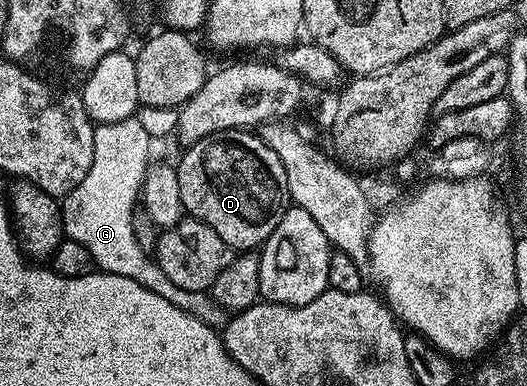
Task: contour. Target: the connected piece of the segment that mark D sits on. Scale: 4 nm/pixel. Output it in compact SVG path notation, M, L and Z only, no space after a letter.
M240 128L213 132L186 147L182 153L183 159L177 162L176 176L184 211L213 228L213 232L217 232L217 236L221 236L232 251L251 252L262 247L273 228L281 224L281 216L289 205L285 168L276 152L262 142L258 133Z

